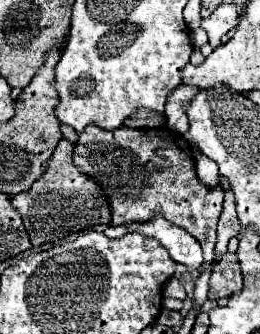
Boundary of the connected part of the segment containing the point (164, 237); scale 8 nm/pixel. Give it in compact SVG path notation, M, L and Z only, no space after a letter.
M154 215L148 223L124 223L120 227L118 225L108 227L104 231L104 235L122 237L132 231L158 239L170 251L170 255L176 263L182 263L192 269L198 269L203 263L203 252L198 241L182 227L176 227L174 223L166 221L162 215Z

